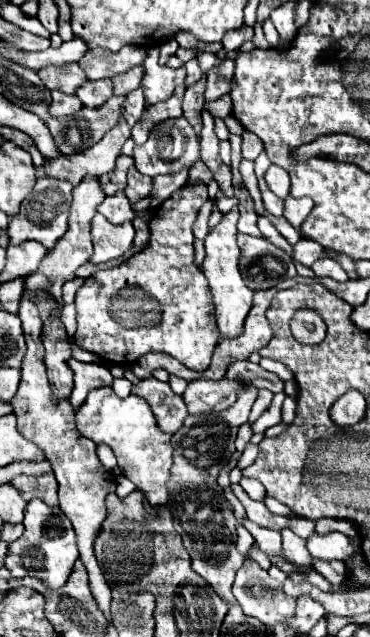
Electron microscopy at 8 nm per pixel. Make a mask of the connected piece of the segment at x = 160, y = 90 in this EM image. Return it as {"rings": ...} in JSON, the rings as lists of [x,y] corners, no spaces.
{"rings":[[[159,47],[148,48],[144,62],[146,76],[144,76],[142,84],[144,84],[146,100],[150,104],[166,100],[174,92],[176,86],[186,82],[186,68],[184,66],[180,66],[178,70],[172,70],[168,66],[160,66],[158,60]]]}

